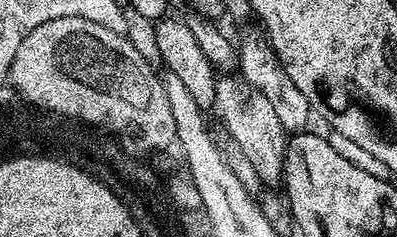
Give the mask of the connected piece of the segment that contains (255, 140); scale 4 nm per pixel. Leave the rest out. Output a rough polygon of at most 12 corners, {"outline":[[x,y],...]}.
{"outline":[[238,75],[216,79],[212,109],[264,187],[278,187],[289,136]]}

